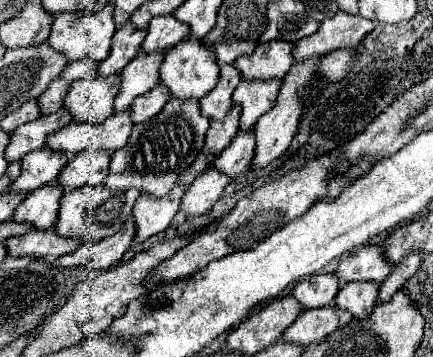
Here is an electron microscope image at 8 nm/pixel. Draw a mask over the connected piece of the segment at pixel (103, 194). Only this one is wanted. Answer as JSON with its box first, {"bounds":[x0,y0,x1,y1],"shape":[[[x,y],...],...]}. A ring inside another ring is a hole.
{"bounds":[55,186,141,244],"shape":[[[95,186],[95,188],[79,188],[79,192],[65,192],[61,196],[61,204],[59,204],[59,216],[55,222],[55,234],[63,236],[63,238],[75,238],[83,244],[85,236],[87,242],[99,242],[105,240],[109,236],[113,236],[115,232],[119,232],[119,228],[125,224],[127,216],[131,216],[133,204],[141,194],[131,190],[131,192],[115,192],[103,186]]]}

